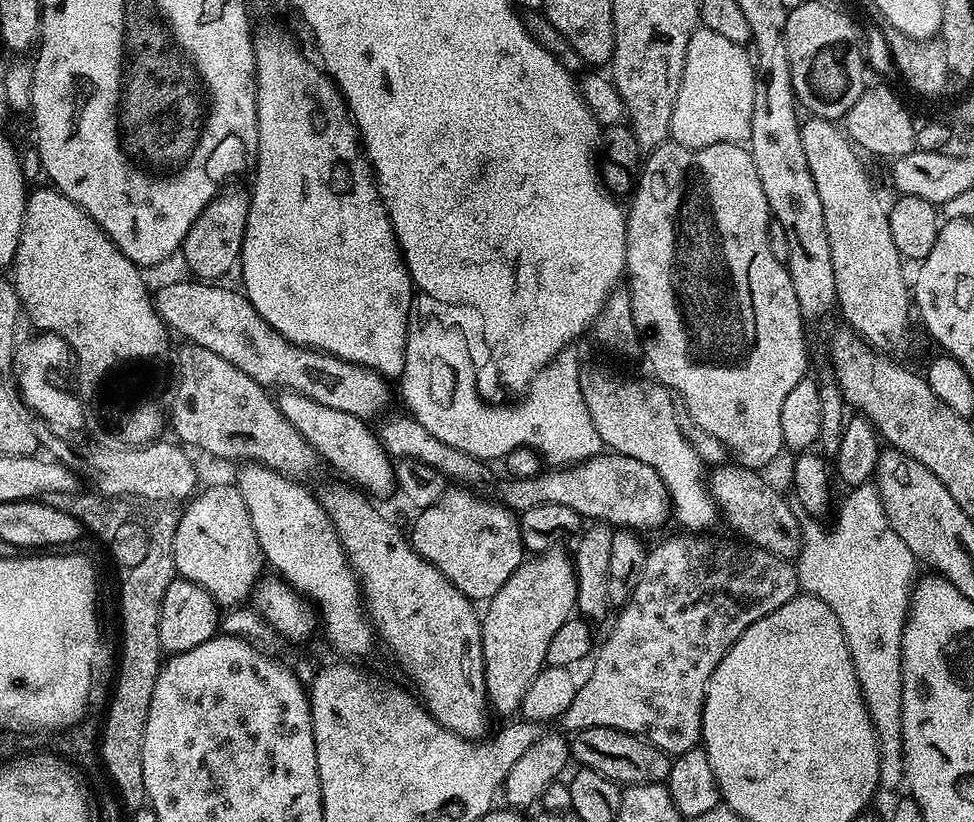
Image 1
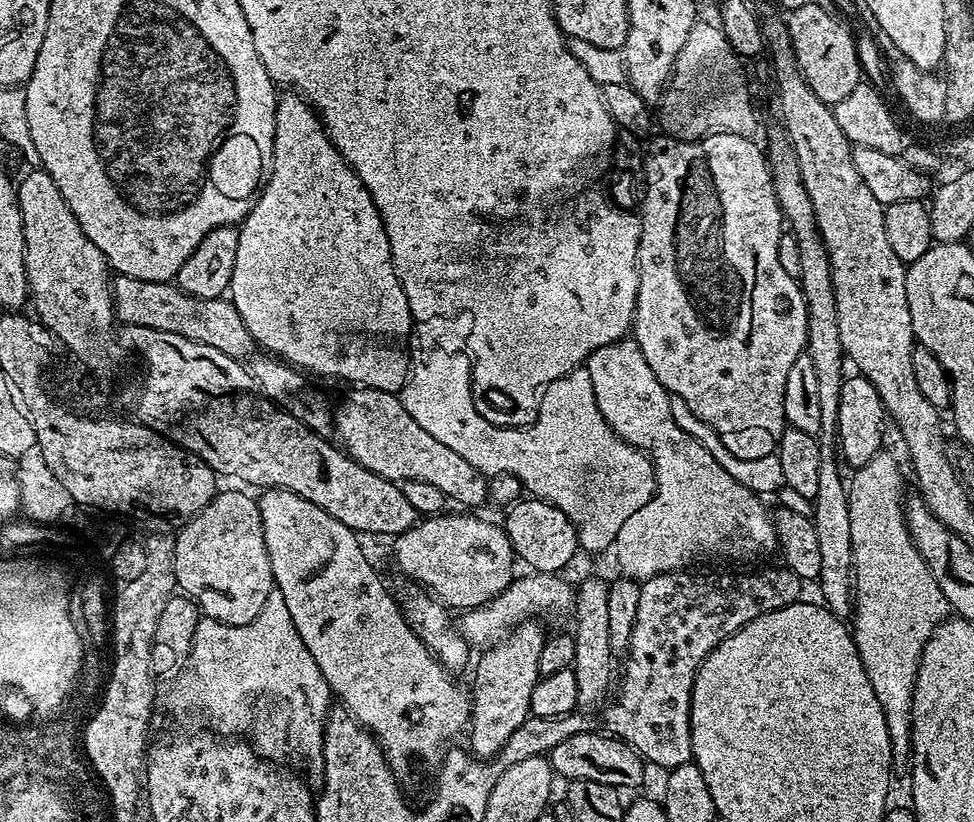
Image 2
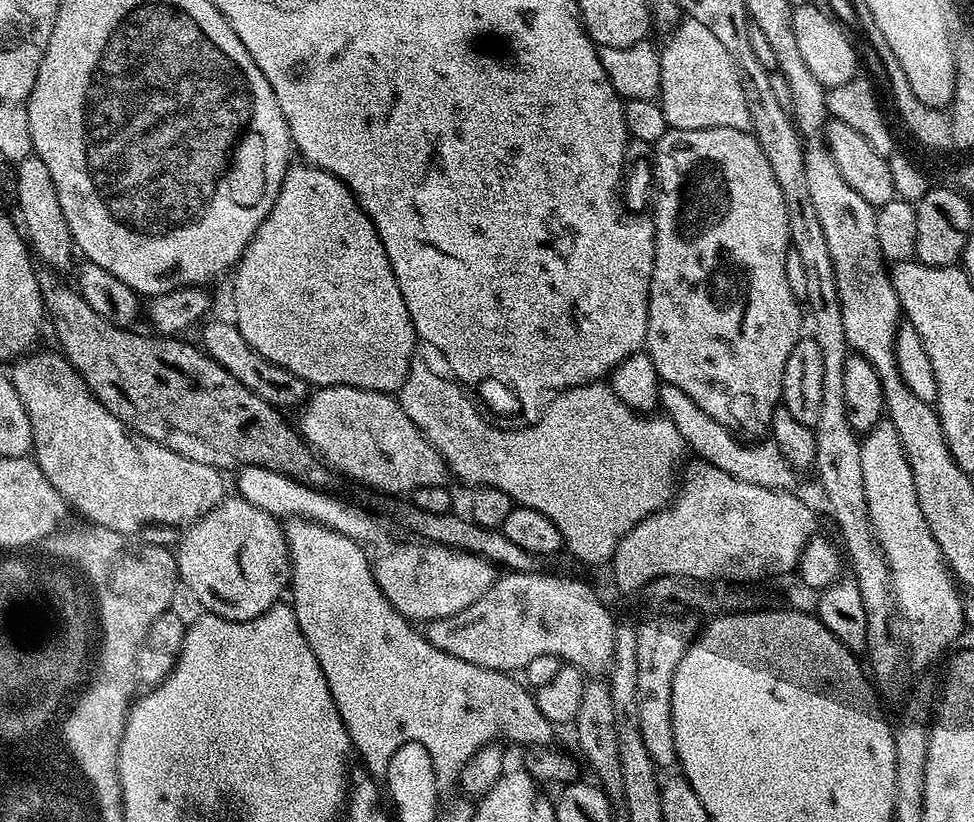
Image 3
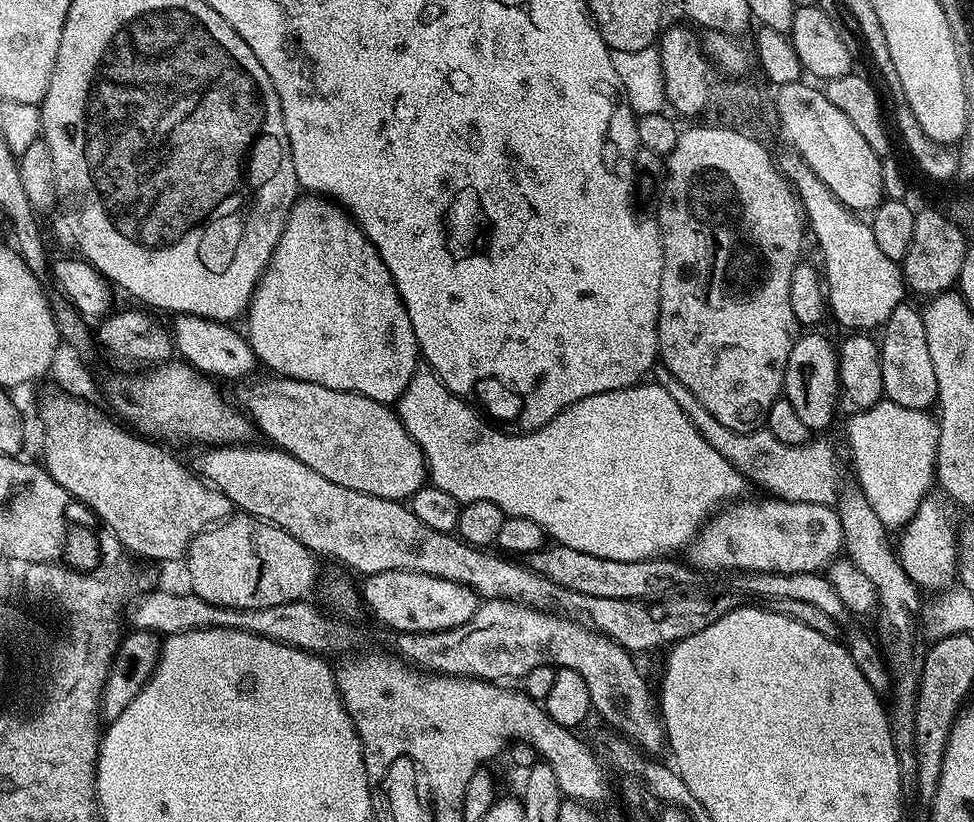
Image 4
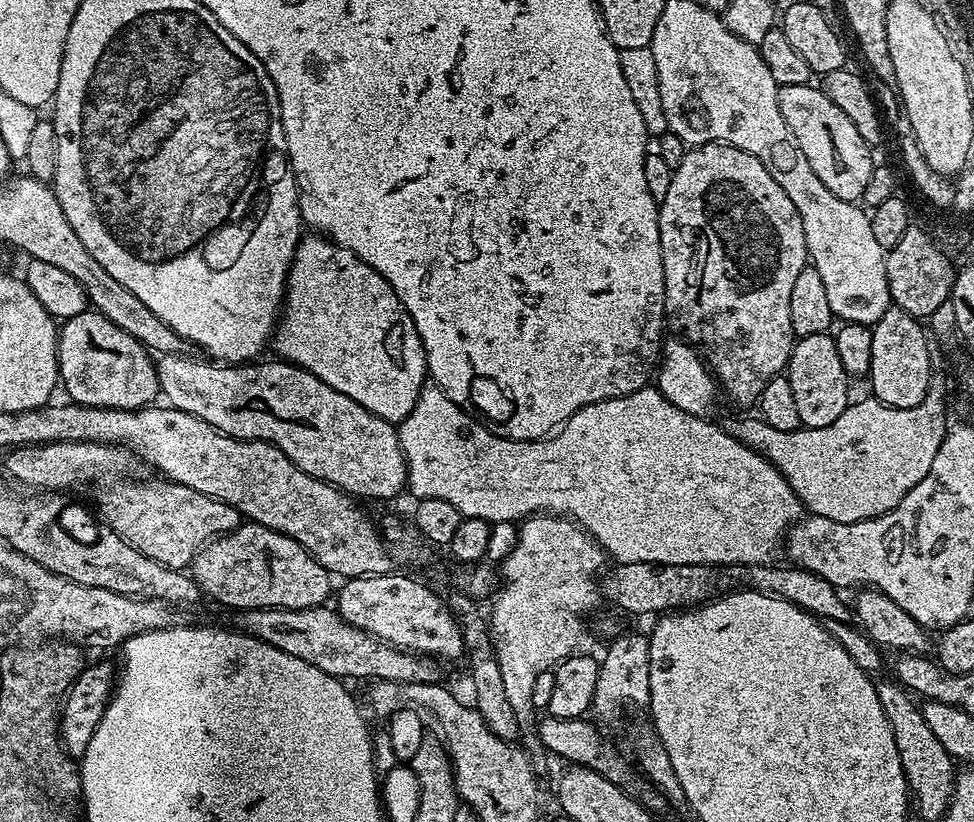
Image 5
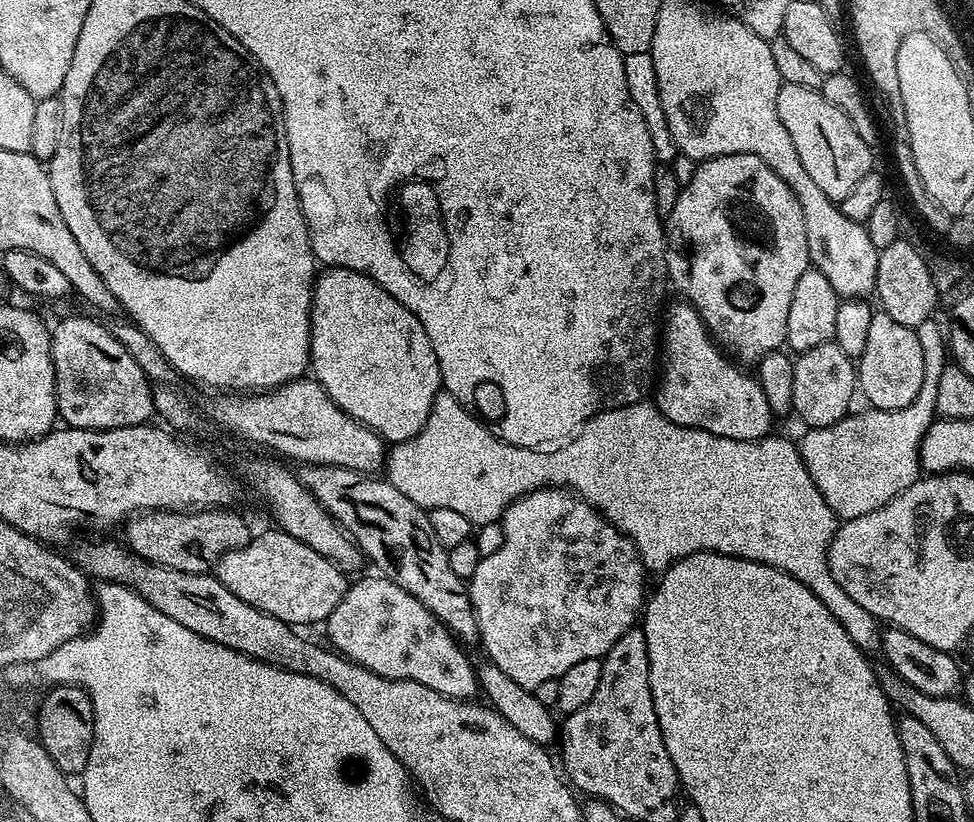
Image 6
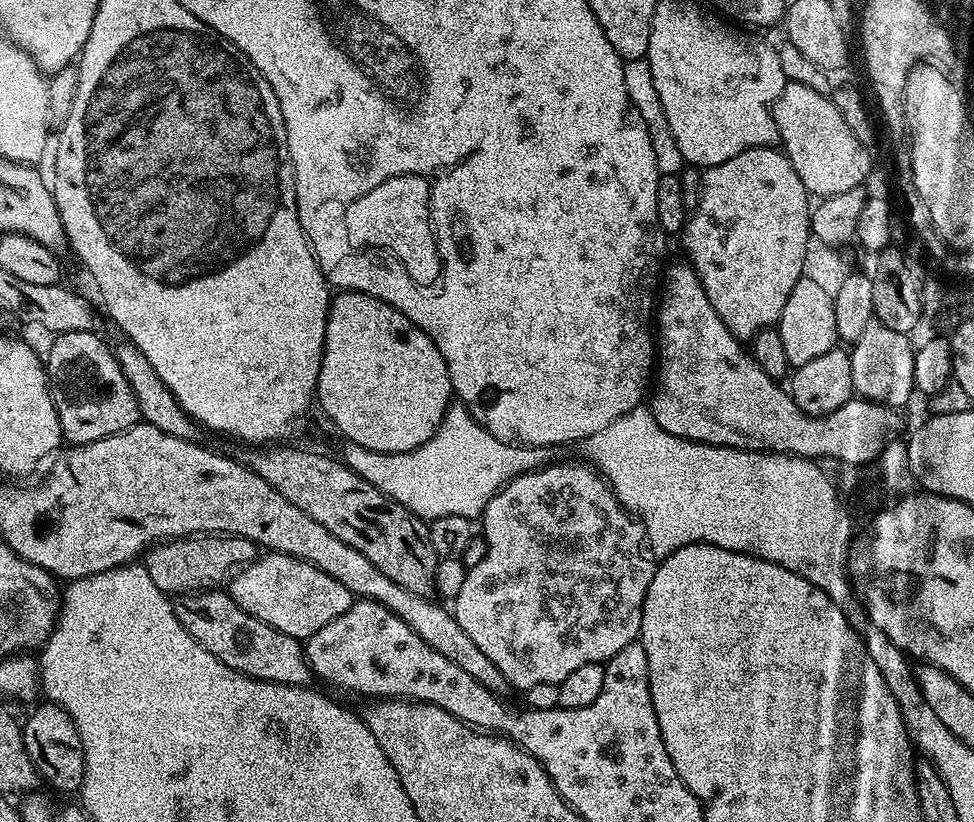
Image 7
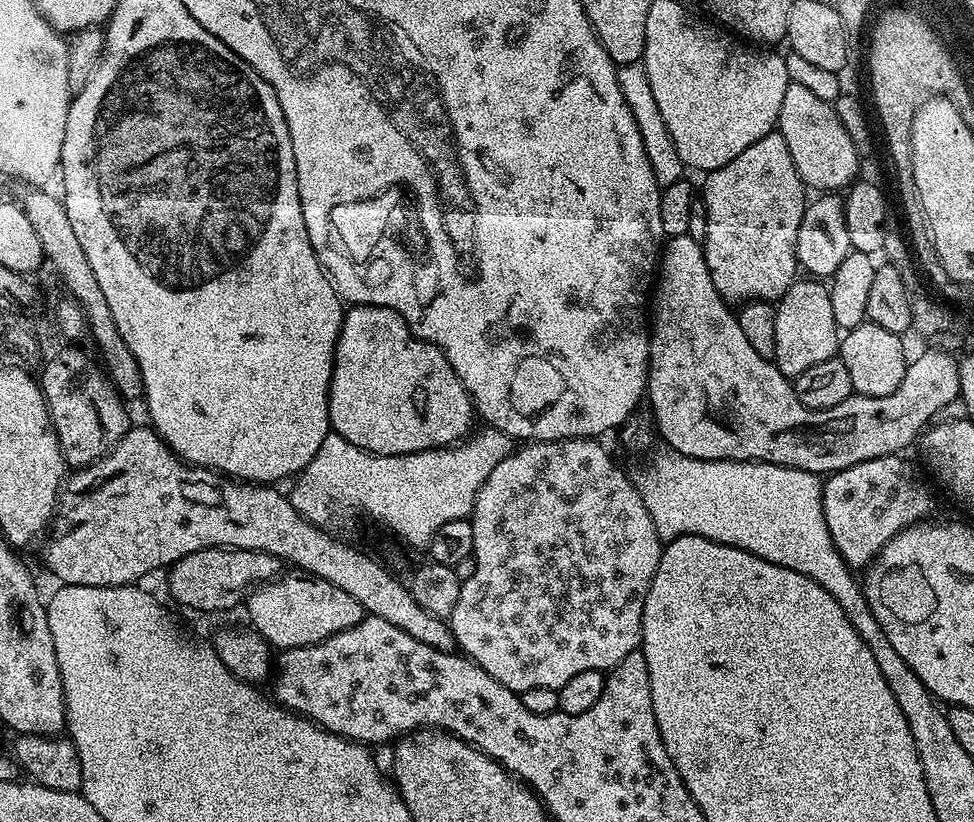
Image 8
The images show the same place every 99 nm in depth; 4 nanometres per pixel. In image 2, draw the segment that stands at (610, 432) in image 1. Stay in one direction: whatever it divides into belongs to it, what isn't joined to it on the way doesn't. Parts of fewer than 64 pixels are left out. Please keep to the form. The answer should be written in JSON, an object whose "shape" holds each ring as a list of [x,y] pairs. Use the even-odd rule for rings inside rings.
{"shape":[[[635,338],[616,340],[613,344],[602,346],[591,352],[586,361],[590,374],[590,383],[594,386],[594,402],[598,402],[598,410],[602,410],[602,418],[630,446],[639,448],[651,455],[652,465],[656,471],[656,493],[642,506],[642,510],[634,510],[626,522],[622,522],[622,530],[616,536],[614,553],[625,577],[637,582],[654,578],[658,574],[678,572],[689,567],[691,560],[699,556],[729,556],[732,560],[752,560],[755,556],[764,556],[767,552],[775,553],[776,526],[770,515],[770,508],[763,504],[761,497],[751,492],[742,482],[730,478],[722,466],[670,414],[670,393],[658,382],[654,370],[650,370],[650,362],[646,362],[646,354],[638,346]]]}

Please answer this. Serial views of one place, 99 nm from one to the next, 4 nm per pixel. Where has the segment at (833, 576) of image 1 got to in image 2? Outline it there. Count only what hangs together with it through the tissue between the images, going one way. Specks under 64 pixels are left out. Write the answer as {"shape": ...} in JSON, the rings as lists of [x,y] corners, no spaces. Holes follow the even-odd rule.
{"shape":[[[882,450],[851,475],[847,490],[856,589],[856,606],[850,620],[852,640],[862,658],[866,678],[874,686],[878,706],[882,706],[886,730],[890,730],[892,779],[897,785],[908,786],[912,783],[914,682],[922,650],[932,631],[949,619],[950,609],[908,532],[904,517],[906,491],[899,462],[888,450]]]}

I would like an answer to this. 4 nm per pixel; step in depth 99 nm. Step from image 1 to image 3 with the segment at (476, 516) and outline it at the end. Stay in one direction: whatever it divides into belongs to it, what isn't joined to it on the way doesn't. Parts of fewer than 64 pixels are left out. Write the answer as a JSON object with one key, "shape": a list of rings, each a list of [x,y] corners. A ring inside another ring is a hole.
{"shape":[[[412,542],[416,544],[402,544],[398,548],[392,548],[385,556],[375,557],[372,564],[372,576],[378,582],[382,594],[408,620],[413,622],[427,622],[457,616],[462,610],[474,606],[482,594],[486,594],[492,588],[492,583],[498,579],[498,569],[495,564],[484,560],[481,556],[475,556],[469,552],[460,552],[456,548],[444,548],[441,544],[427,542]]]}

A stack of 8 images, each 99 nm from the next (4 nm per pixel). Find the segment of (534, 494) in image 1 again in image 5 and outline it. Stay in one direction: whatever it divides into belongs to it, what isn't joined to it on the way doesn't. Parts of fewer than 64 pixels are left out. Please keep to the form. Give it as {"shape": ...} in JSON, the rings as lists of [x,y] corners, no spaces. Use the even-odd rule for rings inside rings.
{"shape":[[[165,352],[155,357],[160,390],[171,407],[194,414],[194,418],[202,418],[202,422],[210,422],[219,432],[235,440],[265,440],[282,450],[282,454],[306,474],[332,484],[353,498],[373,496],[376,500],[388,500],[405,491],[408,467],[404,465],[397,425],[370,414],[366,406],[358,406],[354,398],[346,398],[346,394],[326,386],[322,378],[279,358],[221,366],[208,358],[187,360],[186,357],[178,352]]]}

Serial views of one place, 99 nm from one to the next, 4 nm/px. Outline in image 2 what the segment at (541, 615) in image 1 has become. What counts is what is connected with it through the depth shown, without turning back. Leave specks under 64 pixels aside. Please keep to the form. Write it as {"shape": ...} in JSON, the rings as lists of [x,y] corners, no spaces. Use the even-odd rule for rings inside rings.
{"shape":[[[529,622],[513,628],[493,648],[483,649],[484,657],[476,664],[476,681],[472,688],[470,684],[472,719],[467,747],[478,760],[499,757],[514,730],[528,720],[532,711],[530,694],[534,694],[534,686],[540,681],[540,659],[546,639],[546,631],[540,624],[543,623]]]}

